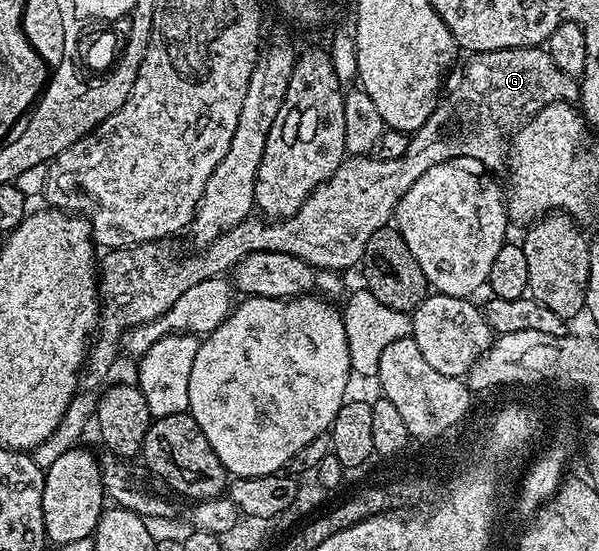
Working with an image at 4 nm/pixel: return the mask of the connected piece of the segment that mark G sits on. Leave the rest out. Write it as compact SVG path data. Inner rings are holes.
M544 47L479 52L470 55L466 60L469 61L465 64L465 73L462 74L461 81L454 86L453 93L449 97L446 95L438 103L431 118L427 118L427 122L423 122L423 126L419 126L419 130L409 136L407 150L403 150L399 158L373 160L372 155L349 156L341 163L339 170L335 170L335 174L327 178L327 182L320 184L309 195L303 206L299 206L296 214L286 220L272 222L265 218L243 220L197 250L194 256L185 256L182 260L176 260L169 253L170 245L165 242L108 249L99 260L99 304L103 309L103 315L99 320L99 331L85 358L85 367L81 369L80 383L89 390L100 389L101 379L112 370L113 363L117 360L117 348L119 352L119 343L126 333L167 314L167 310L171 310L171 306L179 302L179 294L183 294L183 290L191 290L191 286L199 282L228 273L247 254L252 252L291 254L295 258L303 258L318 270L338 274L344 273L344 268L356 269L363 258L363 250L367 250L367 238L371 238L375 230L386 227L394 219L397 203L401 201L403 194L407 194L407 190L411 190L411 186L415 186L415 182L419 182L419 178L423 178L423 174L427 174L431 166L439 166L451 158L475 158L490 170L504 169L511 147L509 139L526 120L532 118L539 110L543 110L543 106L554 104L556 100L573 102L578 99L578 81L572 76L563 74L563 70L555 64L551 54Z

